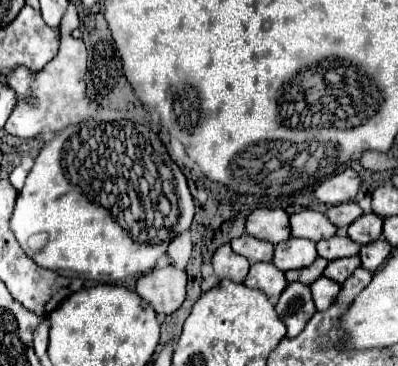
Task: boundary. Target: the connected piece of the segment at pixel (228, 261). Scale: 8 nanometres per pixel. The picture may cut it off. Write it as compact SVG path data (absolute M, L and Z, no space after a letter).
M223 245L223 247L219 247L215 251L215 255L213 255L213 275L209 275L201 283L201 289L209 291L223 279L231 279L235 283L243 283L245 275L249 273L249 265L251 263L247 259L239 257L229 245Z

